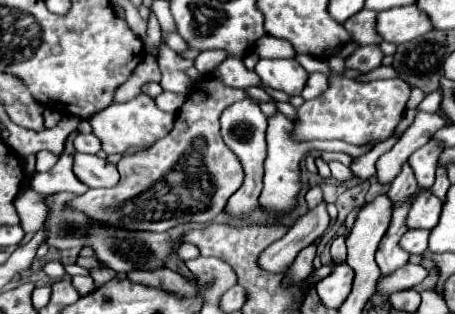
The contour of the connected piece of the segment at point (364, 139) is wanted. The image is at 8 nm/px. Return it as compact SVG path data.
M345 57L327 59L331 77L329 89L317 99L305 101L299 107L299 119L295 123L293 137L297 141L331 141L339 139L351 145L375 145L395 135L397 125L405 113L405 105L411 95L411 87L403 79L381 79L381 81L357 81L345 77Z

